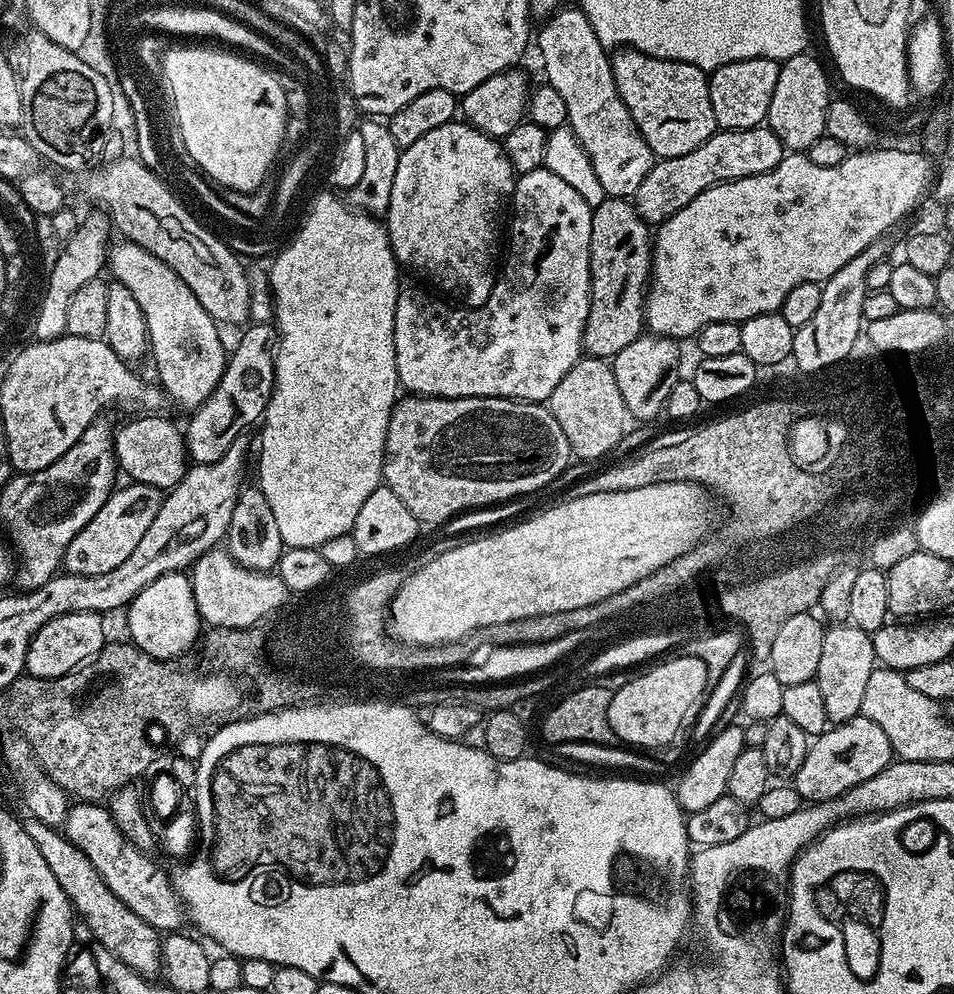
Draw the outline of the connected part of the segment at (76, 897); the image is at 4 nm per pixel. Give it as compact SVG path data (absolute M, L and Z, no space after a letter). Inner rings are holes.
M32 815L23 821L23 826L30 834L30 838L34 838L34 846L38 846L42 858L46 858L46 866L50 866L50 874L58 878L58 886L62 886L75 913L84 918L85 924L92 931L93 938L97 940L95 943L110 951L138 975L147 978L155 977L162 968L161 933L154 926L150 926L150 922L138 918L134 910L130 910L114 896L114 890L110 890L110 886L102 882L102 874L94 870L94 862L90 862L90 858L86 858L86 854L78 850L78 846L71 844L63 831L46 825Z

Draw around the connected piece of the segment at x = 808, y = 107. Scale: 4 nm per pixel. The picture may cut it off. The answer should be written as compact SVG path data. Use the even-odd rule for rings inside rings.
M801 54L783 61L780 65L778 82L774 85L774 98L770 98L767 127L784 143L792 154L803 153L818 138L825 135L826 114L830 103L828 76L824 68L809 54Z

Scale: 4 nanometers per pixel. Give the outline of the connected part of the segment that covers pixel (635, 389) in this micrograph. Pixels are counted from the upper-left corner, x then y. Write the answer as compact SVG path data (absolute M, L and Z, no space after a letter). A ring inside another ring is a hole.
M642 334L626 350L611 357L610 363L614 370L614 379L618 381L618 390L622 393L622 402L626 402L629 417L636 422L648 422L656 415L665 411L668 395L674 383L668 377L680 364L680 348L671 336Z

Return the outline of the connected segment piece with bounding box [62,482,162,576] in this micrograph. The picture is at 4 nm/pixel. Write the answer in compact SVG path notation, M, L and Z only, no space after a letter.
M135 482L125 483L125 488L117 487L108 501L94 514L94 518L66 546L63 567L74 574L93 576L94 574L106 574L114 570L114 566L122 566L126 558L134 551L134 546L142 542L142 534L150 530L150 522L160 509L162 499L161 489L149 484L138 484Z

